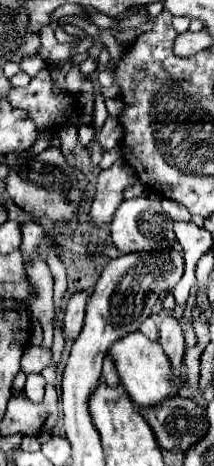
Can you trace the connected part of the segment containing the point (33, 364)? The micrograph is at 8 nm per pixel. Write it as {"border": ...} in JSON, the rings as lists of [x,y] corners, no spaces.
{"border":[[[29,347],[21,357],[21,371],[41,373],[41,369],[49,363],[49,359],[51,359],[51,351],[43,347]]]}

